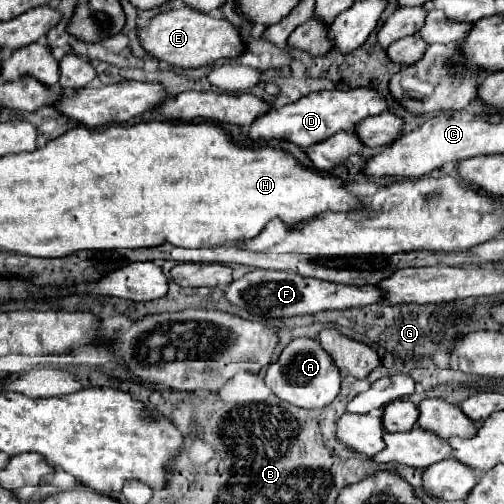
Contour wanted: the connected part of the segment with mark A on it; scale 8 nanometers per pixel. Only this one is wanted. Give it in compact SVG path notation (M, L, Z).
M295 338L291 340L279 360L267 368L265 384L271 388L271 392L299 408L325 408L329 406L335 396L339 394L339 368L333 364L331 356L321 348L321 344L313 338Z

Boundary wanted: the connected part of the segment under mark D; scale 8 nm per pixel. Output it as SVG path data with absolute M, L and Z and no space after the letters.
M349 88L349 90L323 90L323 92L313 92L293 104L281 106L281 108L271 108L265 116L257 118L251 128L249 128L249 138L251 140L285 140L293 142L297 146L313 146L317 142L327 140L335 132L341 130L353 130L357 122L377 116L381 112L389 110L389 100L383 98L377 90L369 88Z

